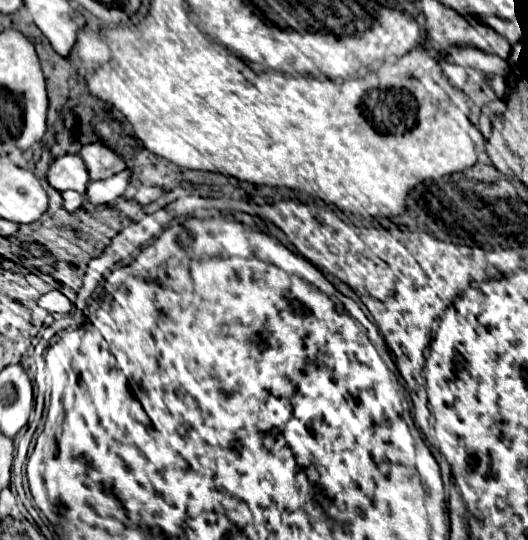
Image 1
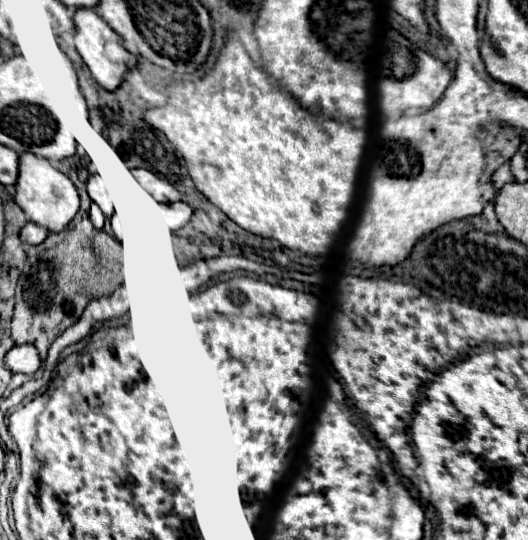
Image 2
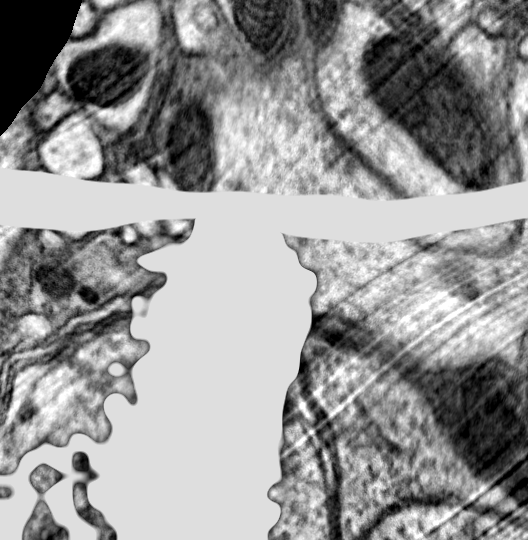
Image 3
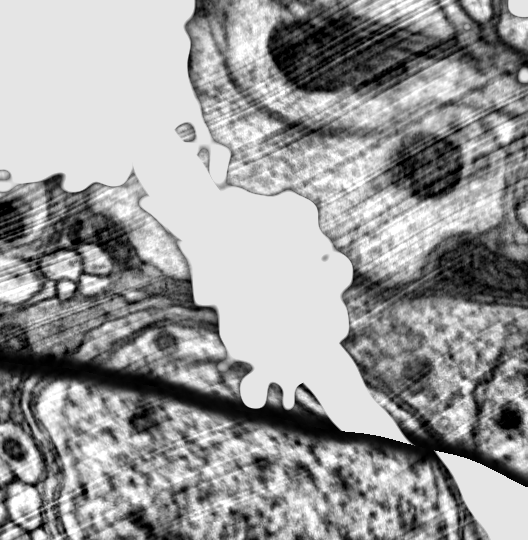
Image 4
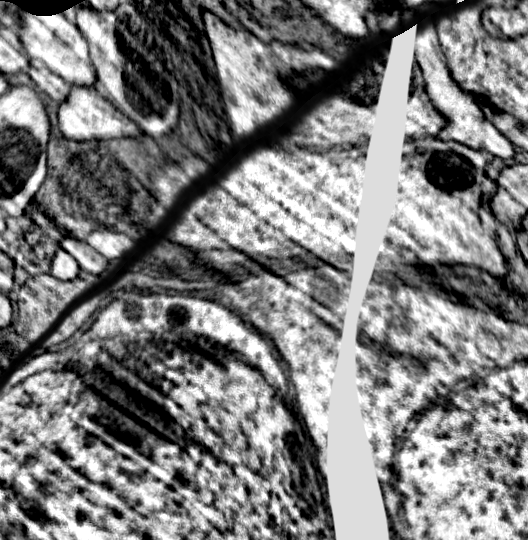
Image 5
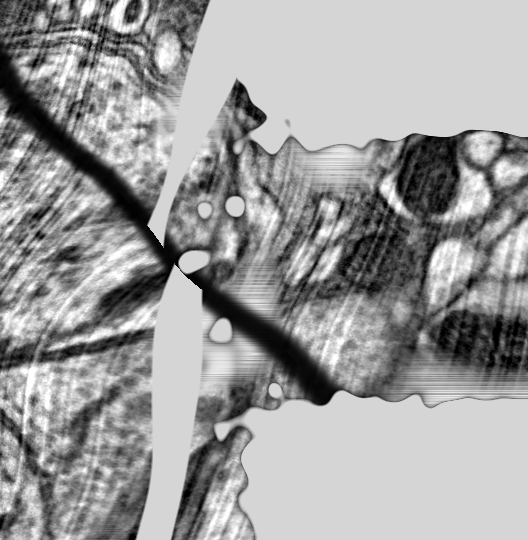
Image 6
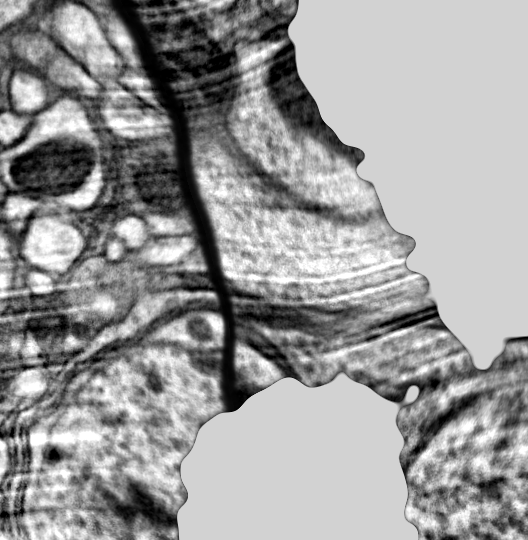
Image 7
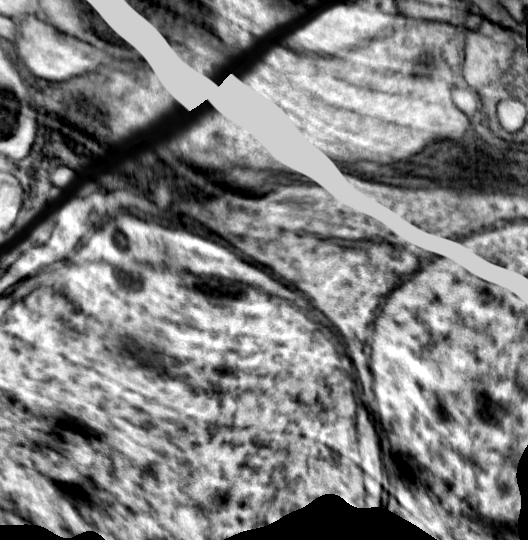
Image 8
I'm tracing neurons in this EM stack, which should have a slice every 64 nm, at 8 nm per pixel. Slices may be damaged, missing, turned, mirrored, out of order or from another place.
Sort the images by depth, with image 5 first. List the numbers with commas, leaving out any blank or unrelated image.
5, 6, 8, 7, 3, 2, 1, 4

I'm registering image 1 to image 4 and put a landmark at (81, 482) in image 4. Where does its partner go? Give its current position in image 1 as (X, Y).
(59, 438)

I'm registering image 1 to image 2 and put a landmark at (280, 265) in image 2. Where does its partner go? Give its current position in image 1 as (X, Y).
(230, 196)

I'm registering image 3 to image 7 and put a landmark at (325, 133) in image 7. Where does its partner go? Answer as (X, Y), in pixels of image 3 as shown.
(420, 133)

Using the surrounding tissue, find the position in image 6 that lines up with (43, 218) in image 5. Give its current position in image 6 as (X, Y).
(368, 213)

